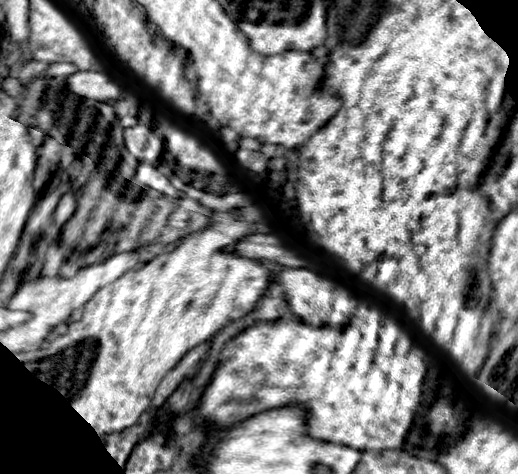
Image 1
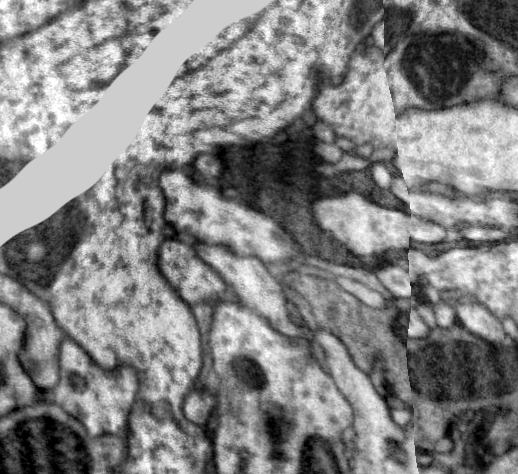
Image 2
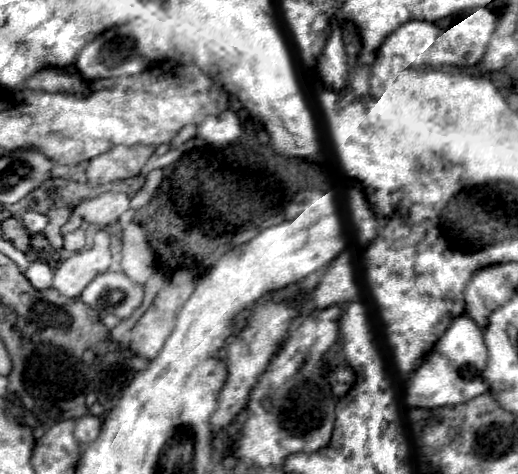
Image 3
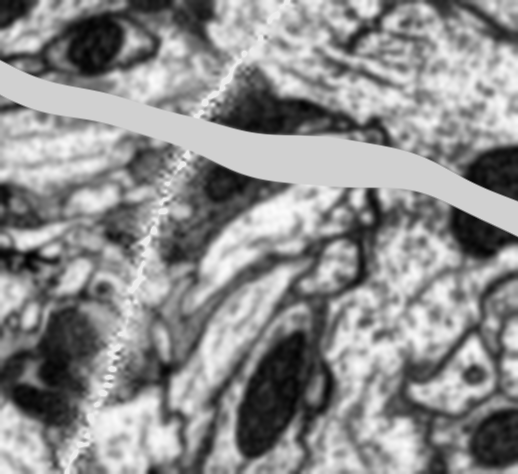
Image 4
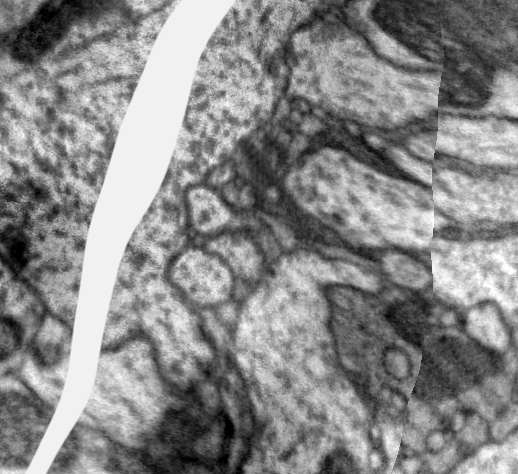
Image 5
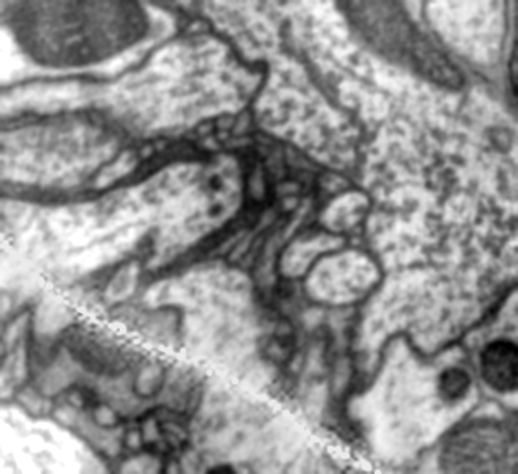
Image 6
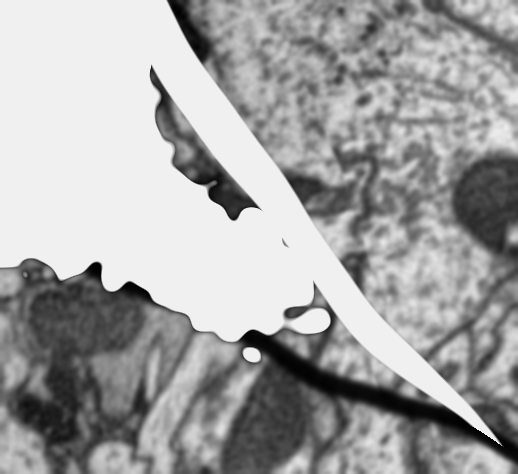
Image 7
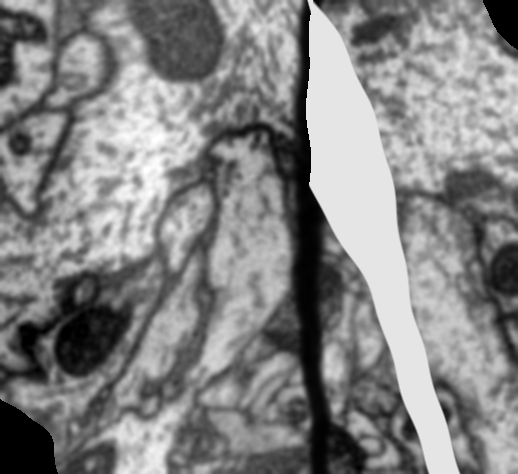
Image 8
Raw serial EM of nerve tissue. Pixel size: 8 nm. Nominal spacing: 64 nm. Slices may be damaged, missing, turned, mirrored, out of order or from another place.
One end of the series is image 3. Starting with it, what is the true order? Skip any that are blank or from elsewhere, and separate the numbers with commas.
3, 8, 4, 7, 2, 1, 5, 6

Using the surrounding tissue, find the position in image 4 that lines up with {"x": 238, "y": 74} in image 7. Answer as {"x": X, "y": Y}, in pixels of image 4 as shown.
{"x": 238, "y": 23}

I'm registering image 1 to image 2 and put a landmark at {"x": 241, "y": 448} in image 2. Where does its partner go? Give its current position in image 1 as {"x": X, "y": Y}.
{"x": 133, "y": 387}

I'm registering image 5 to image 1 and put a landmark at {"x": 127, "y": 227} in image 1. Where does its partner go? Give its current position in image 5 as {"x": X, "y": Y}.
{"x": 384, "y": 350}

